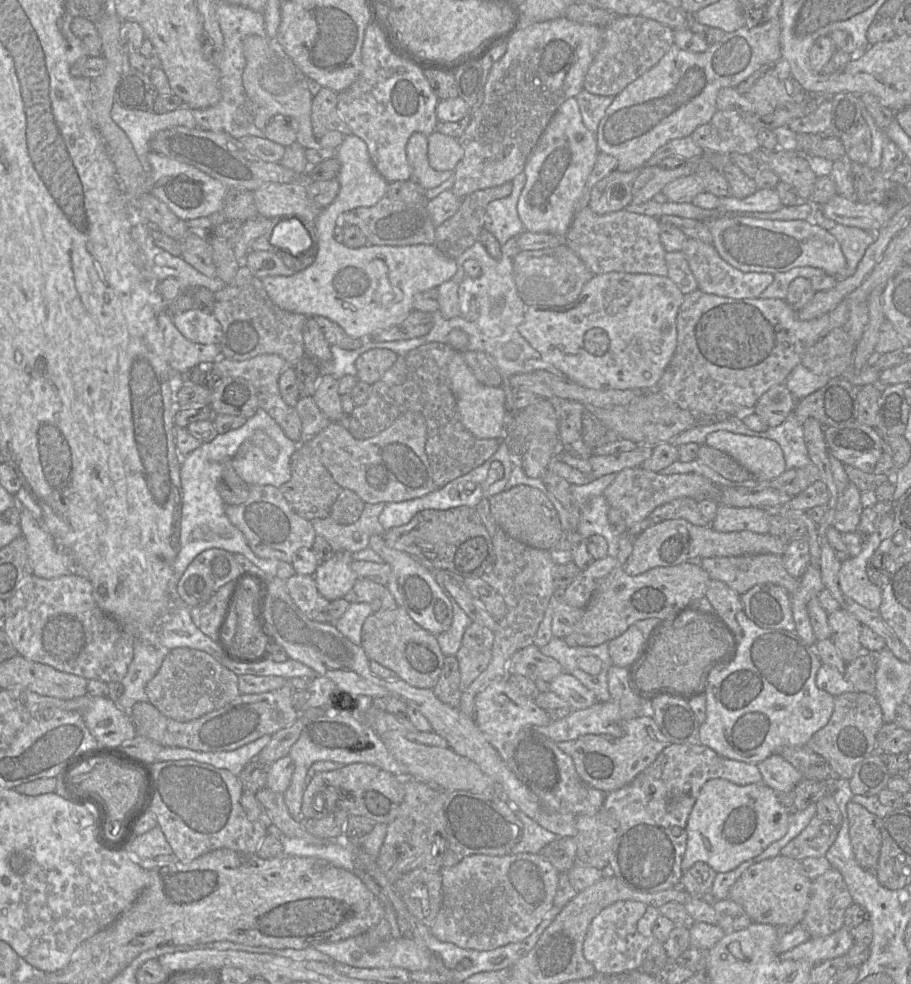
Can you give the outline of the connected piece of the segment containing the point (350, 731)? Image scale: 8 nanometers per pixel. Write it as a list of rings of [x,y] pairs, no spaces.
[[[329,706],[324,716],[310,719],[304,726],[300,737],[291,746],[288,755],[293,760],[294,771],[287,790],[283,793],[291,816],[300,821],[305,777],[310,766],[318,761],[332,761],[342,764],[367,763],[391,772],[398,777],[407,777],[403,766],[393,757],[372,726],[359,718],[355,712],[339,712]]]

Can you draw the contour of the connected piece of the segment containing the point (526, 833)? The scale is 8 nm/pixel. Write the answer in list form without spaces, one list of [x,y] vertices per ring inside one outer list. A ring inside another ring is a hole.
[[[516,810],[516,815],[523,824],[523,832],[510,854],[539,853],[545,845],[558,838],[555,833],[543,828],[522,811]]]

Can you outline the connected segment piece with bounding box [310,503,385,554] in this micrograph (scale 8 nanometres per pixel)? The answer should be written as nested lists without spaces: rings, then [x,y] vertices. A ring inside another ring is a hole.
[[[365,503],[359,519],[349,525],[335,522],[331,517],[310,520],[316,536],[323,537],[334,552],[357,553],[369,547],[372,535],[383,535],[384,528],[379,523],[385,503]]]

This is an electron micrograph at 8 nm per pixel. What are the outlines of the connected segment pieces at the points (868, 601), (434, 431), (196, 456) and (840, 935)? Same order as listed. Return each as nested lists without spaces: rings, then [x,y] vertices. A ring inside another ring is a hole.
[[[893,513],[879,524],[861,552],[841,563],[839,586],[843,593],[863,607],[878,611],[882,603],[882,590],[874,585],[867,575],[867,565],[880,544],[890,535],[894,523]]]
[[[430,342],[398,355],[382,377],[369,386],[367,400],[356,406],[346,419],[346,427],[354,438],[368,439],[386,429],[403,413],[420,413],[427,426],[425,453],[435,488],[483,464],[501,443],[500,439],[479,439],[463,426],[448,376],[448,364],[455,352],[446,343]]]
[[[262,408],[248,418],[246,422],[239,428],[230,430],[224,434],[218,434],[212,441],[202,443],[198,448],[187,456],[183,456],[180,465],[180,481],[182,487],[182,517],[181,517],[181,533],[180,533],[180,550],[174,562],[173,573],[175,578],[175,589],[177,592],[177,584],[186,568],[194,560],[196,556],[205,550],[218,548],[226,550],[230,553],[239,553],[244,555],[251,561],[261,572],[269,578],[274,578],[277,573],[277,559],[262,559],[257,557],[250,549],[243,533],[236,528],[228,519],[225,513],[225,503],[223,502],[217,490],[217,484],[221,479],[223,462],[230,460],[231,465],[237,475],[248,485],[271,485],[279,488],[291,478],[290,461],[291,456],[297,448],[297,443],[289,439],[278,423]],[[256,430],[266,433],[278,445],[279,454],[275,459],[270,459],[263,452],[261,447],[253,446],[251,443],[244,442],[252,436]]]
[[[843,926],[828,936],[810,938],[797,947],[780,954],[779,958],[806,961],[815,966],[823,961],[845,956],[853,944],[850,929]]]

